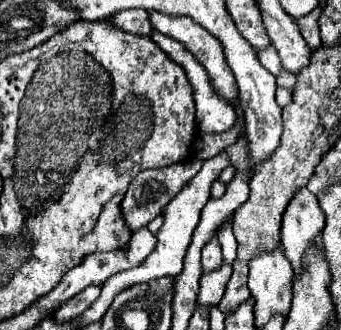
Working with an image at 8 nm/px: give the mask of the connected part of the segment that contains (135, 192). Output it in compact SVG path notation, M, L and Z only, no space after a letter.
M189 158L185 162L179 162L179 164L171 164L171 166L165 166L165 168L149 168L149 170L143 170L139 172L125 196L123 196L123 202L121 202L121 214L125 218L125 224L129 226L129 230L139 230L143 226L147 226L155 216L161 214L161 208L177 194L181 192L181 188L199 172L201 168L201 162L195 160L195 158Z

